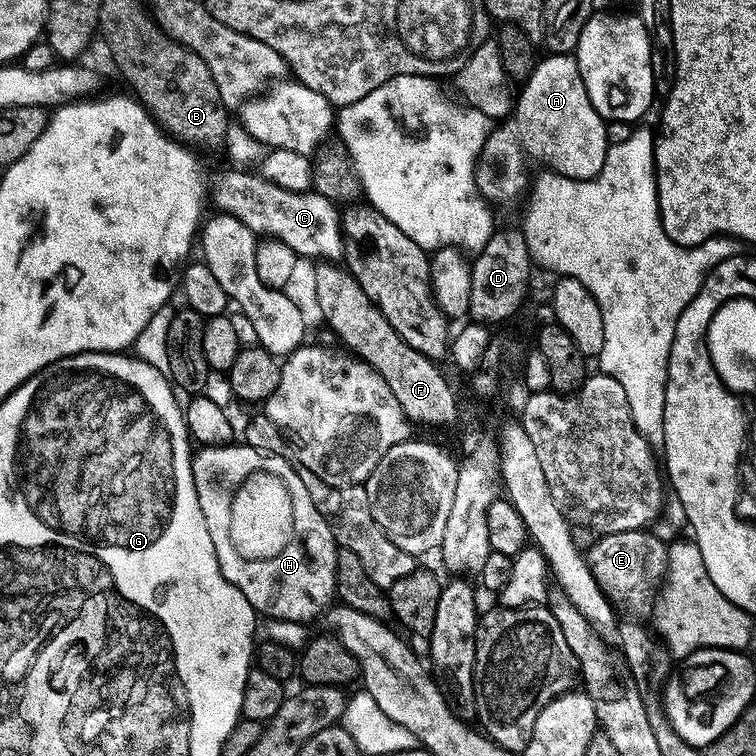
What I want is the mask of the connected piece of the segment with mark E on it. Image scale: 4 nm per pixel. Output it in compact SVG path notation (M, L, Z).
M639 528L625 532L606 532L592 549L587 549L586 559L594 582L602 590L604 597L612 607L624 612L628 618L651 617L656 607L656 597L660 594L660 585L664 583L664 574L668 571L668 544L657 533Z

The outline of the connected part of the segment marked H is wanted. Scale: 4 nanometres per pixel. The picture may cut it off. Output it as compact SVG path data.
M233 442L216 448L201 447L193 455L192 473L198 490L198 506L202 506L202 518L206 518L206 530L210 530L218 566L224 577L246 594L246 602L250 602L252 609L264 618L299 624L324 616L337 595L338 545L332 527L318 506L314 506L314 498L310 498L293 461L249 448L243 442Z

